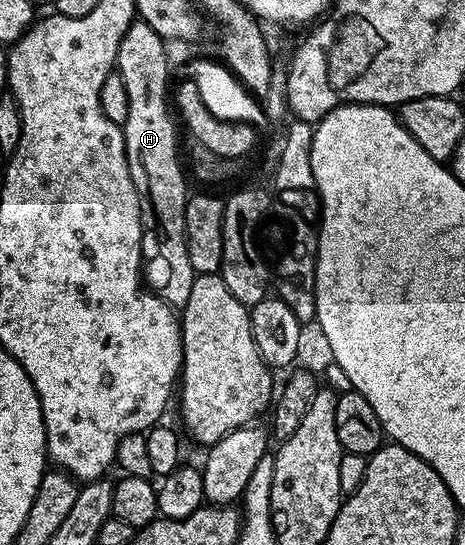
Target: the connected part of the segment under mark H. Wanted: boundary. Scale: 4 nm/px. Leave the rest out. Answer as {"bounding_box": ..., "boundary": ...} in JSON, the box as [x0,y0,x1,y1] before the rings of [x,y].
{"bounding_box":[115,18,197,310],"boundary":[[[137,18],[128,27],[118,46],[115,71],[120,73],[122,82],[126,82],[126,98],[130,98],[130,114],[126,114],[126,122],[122,127],[130,178],[140,199],[140,223],[144,225],[140,239],[142,280],[173,310],[182,310],[186,306],[186,298],[190,298],[190,286],[194,286],[197,272],[190,264],[190,254],[187,253],[184,215],[190,189],[188,190],[188,184],[184,181],[180,160],[176,157],[176,128],[172,125],[173,113],[170,111],[170,84],[168,88],[168,52],[164,48],[167,48],[164,39],[154,30],[150,30],[147,22]]]}

